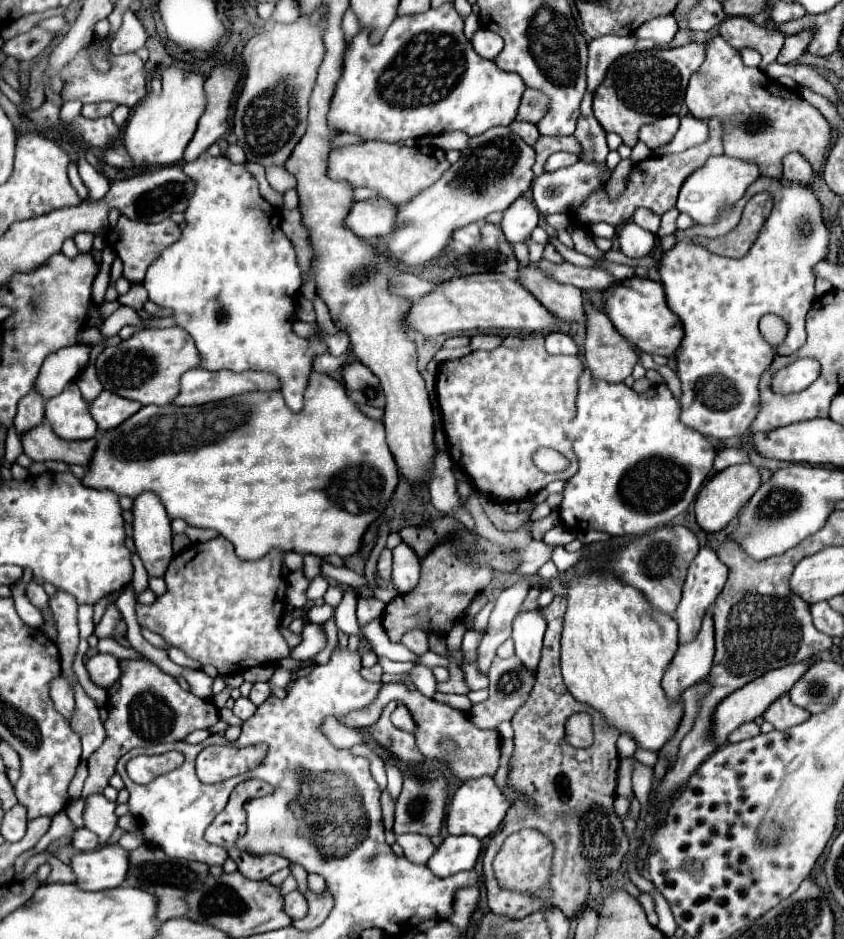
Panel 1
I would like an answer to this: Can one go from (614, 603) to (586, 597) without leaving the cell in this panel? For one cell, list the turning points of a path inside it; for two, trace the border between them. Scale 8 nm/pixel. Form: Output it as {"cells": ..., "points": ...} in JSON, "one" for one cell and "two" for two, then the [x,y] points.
{"cells":"one","points":[[614,604],[590,610]]}

